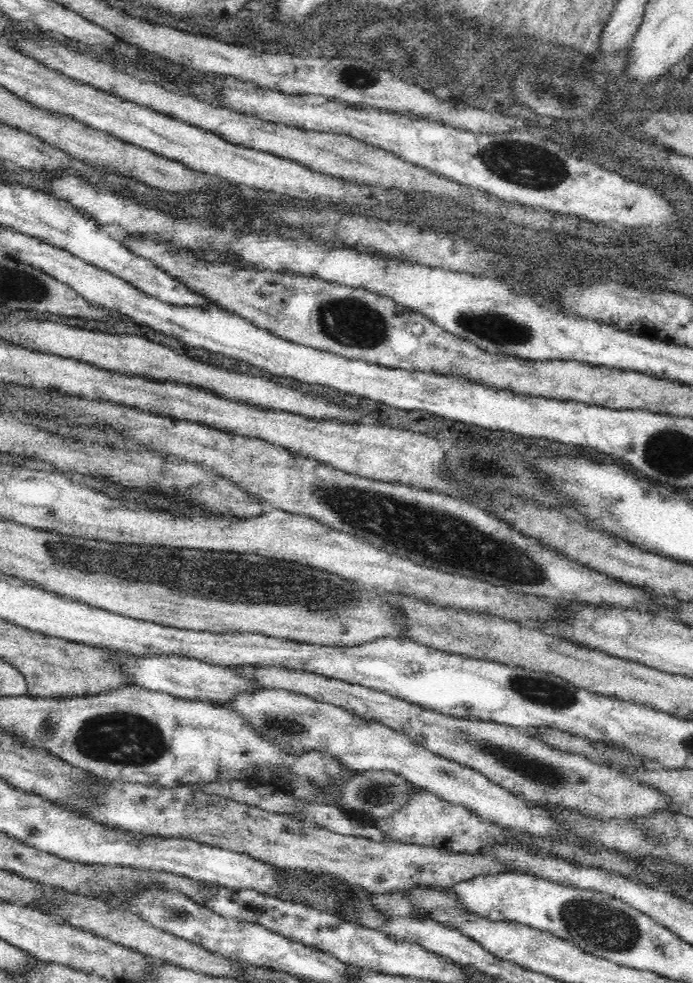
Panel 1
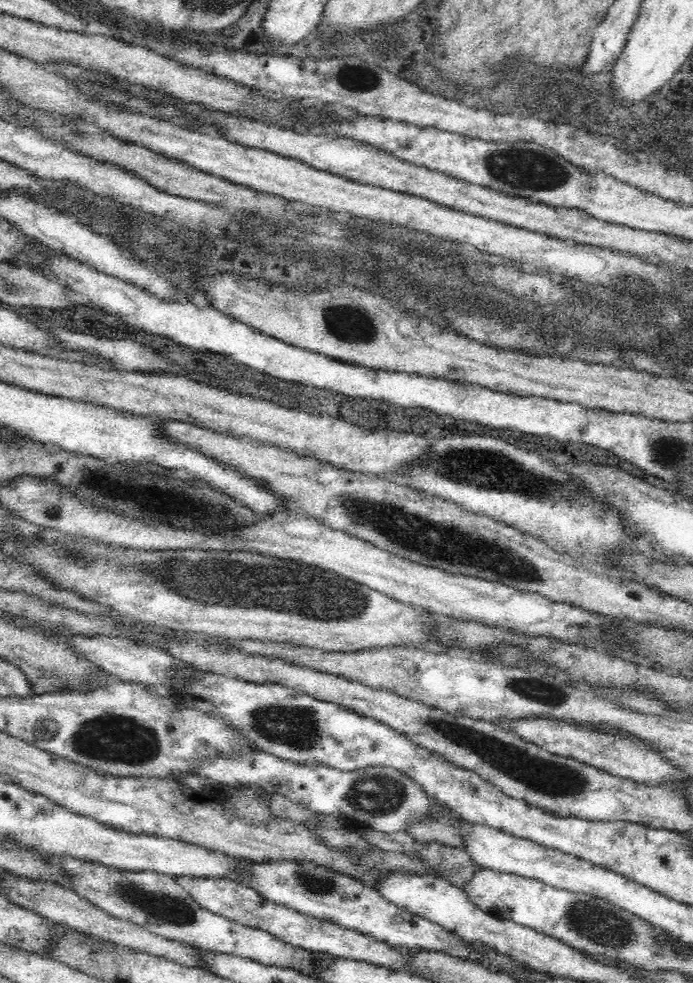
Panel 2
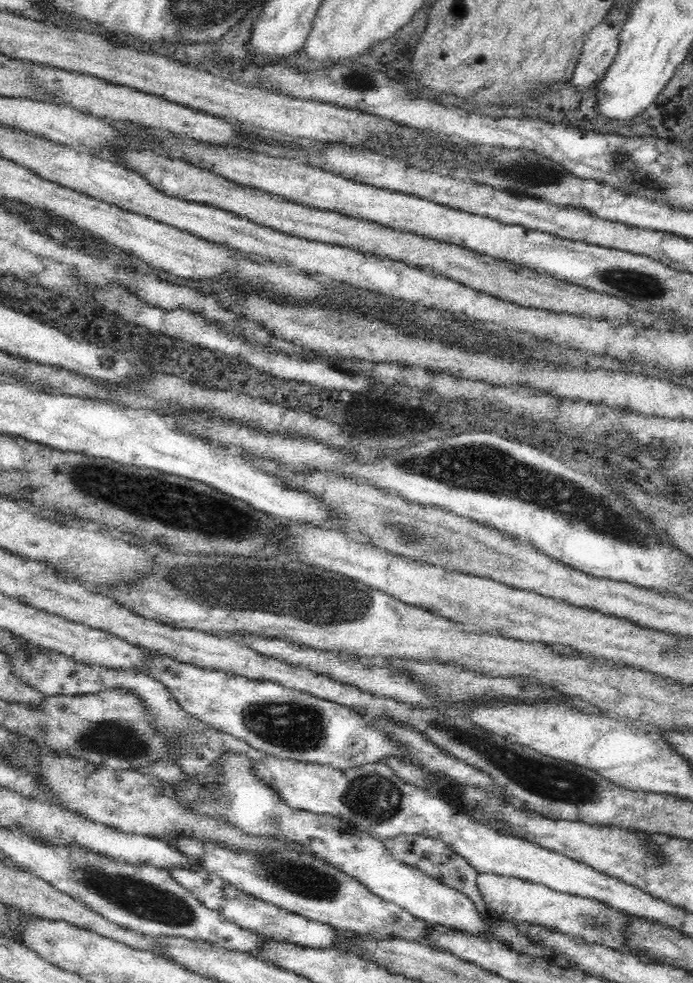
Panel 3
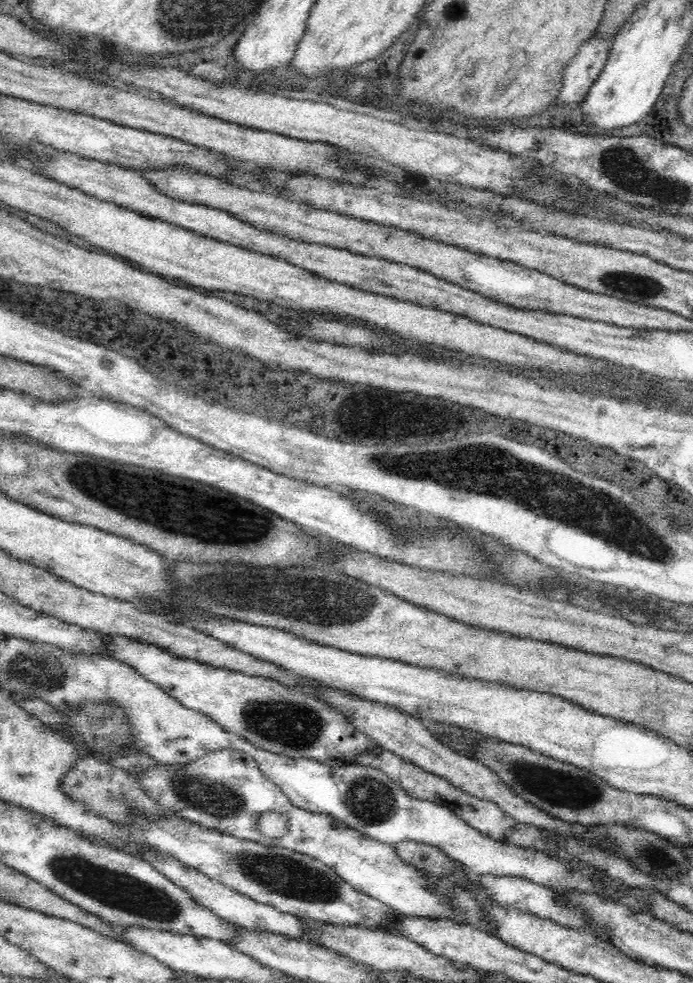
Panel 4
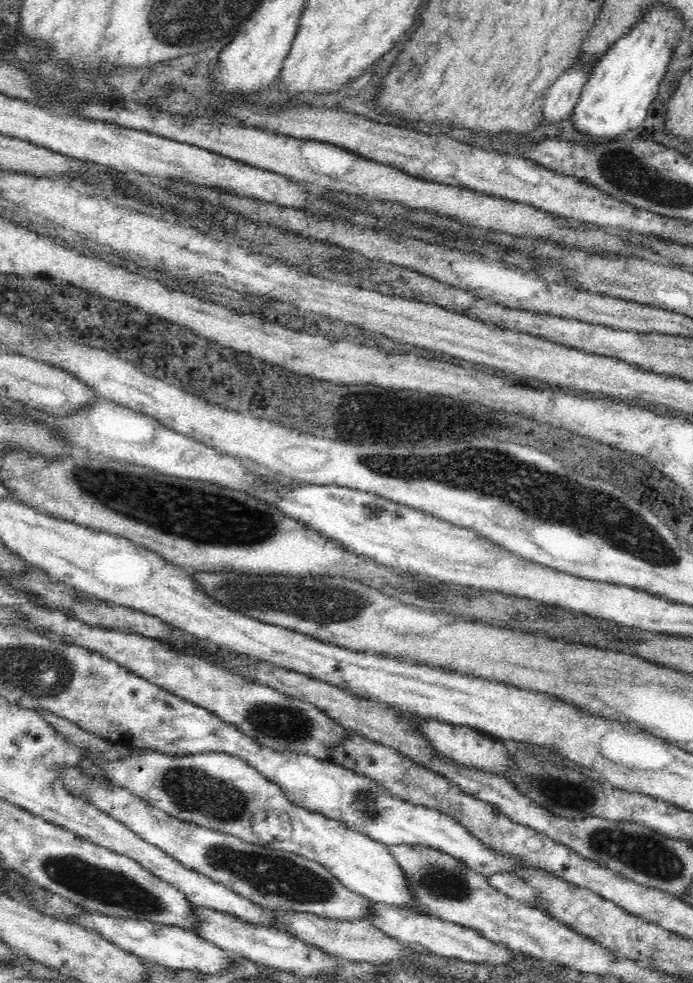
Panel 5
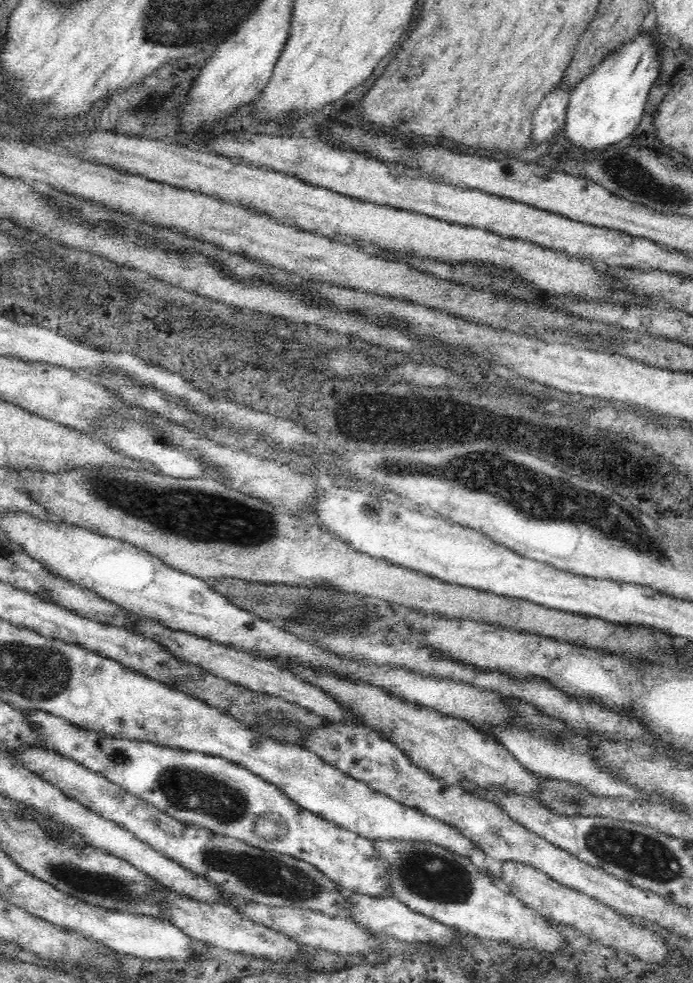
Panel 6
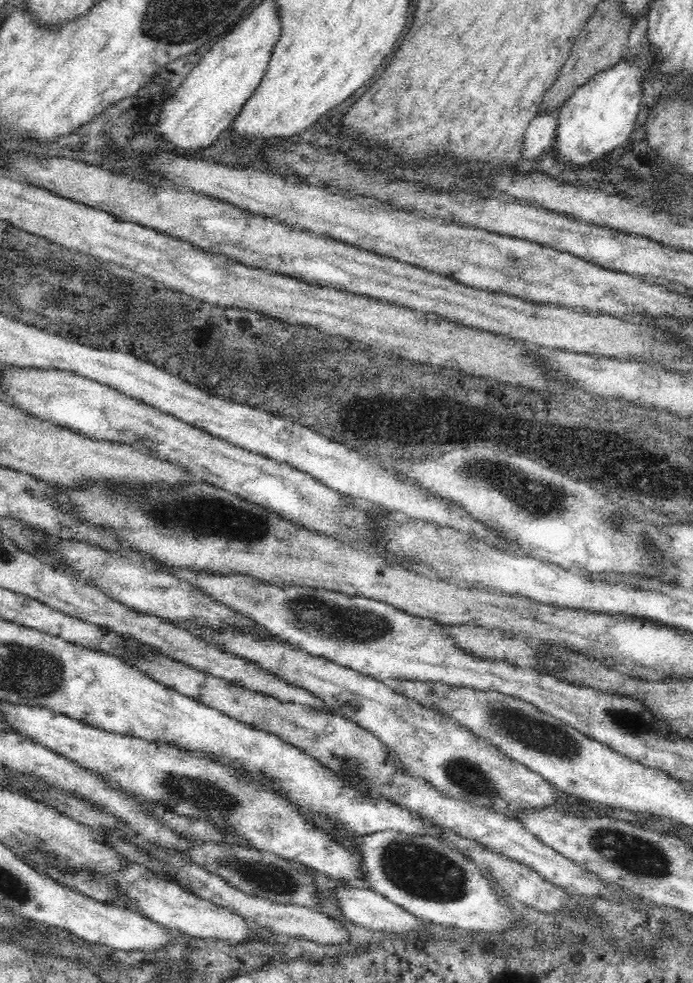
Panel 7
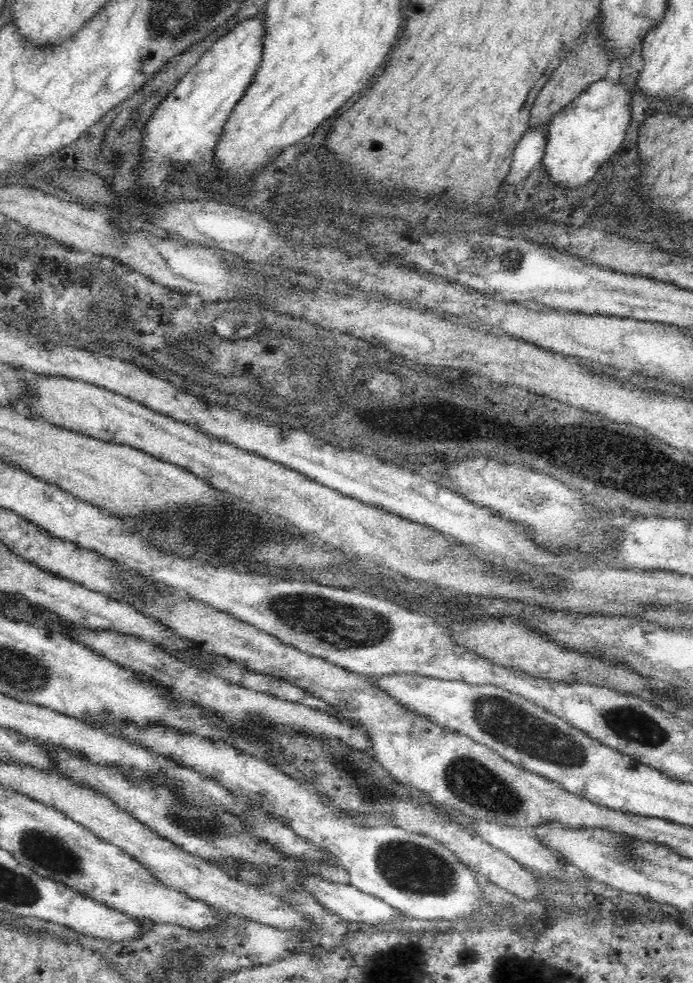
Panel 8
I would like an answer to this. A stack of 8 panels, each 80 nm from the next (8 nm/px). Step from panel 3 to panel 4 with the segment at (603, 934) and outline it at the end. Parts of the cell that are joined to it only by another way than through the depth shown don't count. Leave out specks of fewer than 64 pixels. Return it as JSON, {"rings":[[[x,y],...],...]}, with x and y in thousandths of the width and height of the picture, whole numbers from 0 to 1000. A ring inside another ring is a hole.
{"rings":[[[696,890],[690,891],[700,909],[709,911],[716,918],[733,924],[749,924],[759,928],[769,928],[779,934],[798,936],[821,945],[840,944],[843,942],[843,929],[831,927],[825,923],[811,923],[811,919],[802,915],[799,906],[789,901],[773,899],[753,891],[739,890]]]}

